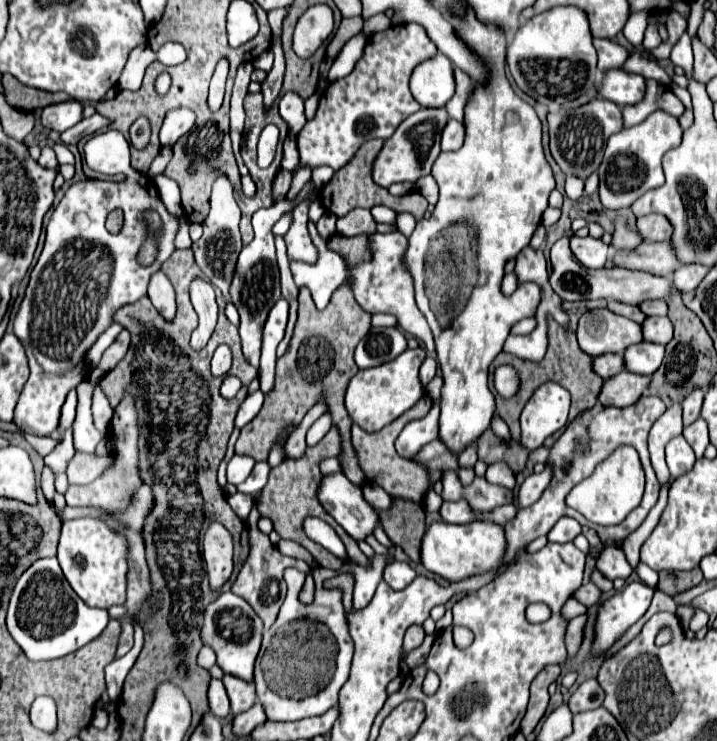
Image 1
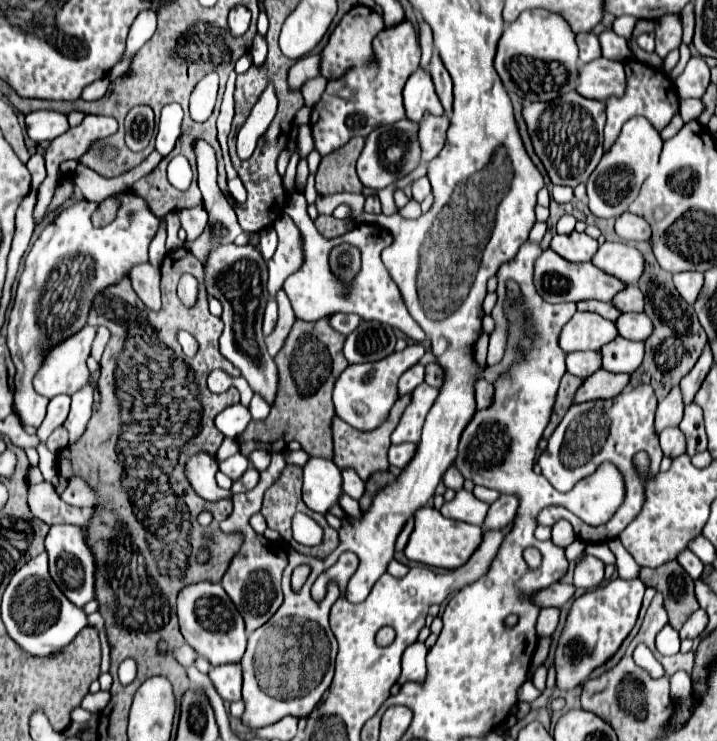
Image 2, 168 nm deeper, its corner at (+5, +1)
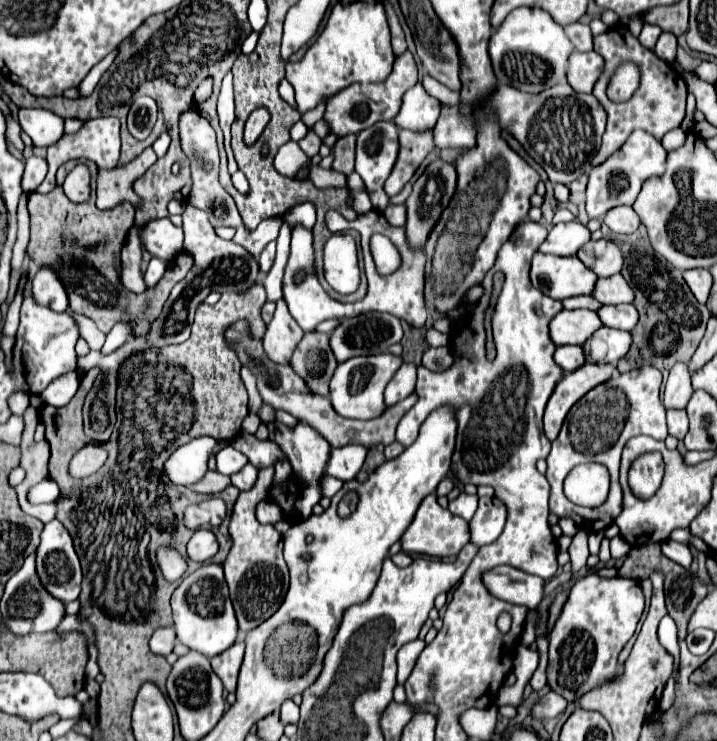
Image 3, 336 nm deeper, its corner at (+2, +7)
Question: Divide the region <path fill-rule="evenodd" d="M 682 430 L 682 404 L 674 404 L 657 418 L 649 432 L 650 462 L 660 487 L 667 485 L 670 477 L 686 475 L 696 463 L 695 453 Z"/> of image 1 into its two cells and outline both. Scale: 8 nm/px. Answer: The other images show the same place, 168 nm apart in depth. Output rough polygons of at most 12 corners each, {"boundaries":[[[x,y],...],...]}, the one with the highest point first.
{"boundaries":[[[682,404],[666,408],[649,432],[650,462],[660,487],[671,477],[667,444],[681,435]],[[683,434],[670,439],[666,462],[673,479],[693,470],[696,456]]]}

